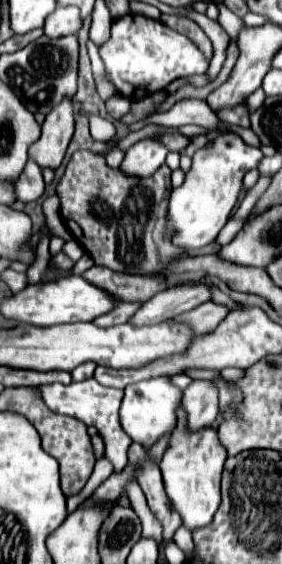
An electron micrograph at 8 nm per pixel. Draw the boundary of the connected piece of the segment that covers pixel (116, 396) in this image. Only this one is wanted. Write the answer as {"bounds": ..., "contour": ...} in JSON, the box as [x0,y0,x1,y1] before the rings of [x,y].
{"bounds":[38,378,132,474],"contour":[[[94,378],[90,380],[82,380],[82,382],[72,382],[68,386],[64,384],[46,384],[42,388],[38,388],[40,392],[40,398],[44,400],[44,404],[56,412],[56,414],[64,414],[64,416],[72,416],[72,418],[78,418],[80,422],[84,422],[86,426],[94,426],[98,428],[100,436],[104,438],[104,444],[106,444],[106,458],[112,462],[114,466],[114,474],[122,472],[128,464],[126,460],[126,448],[132,444],[130,438],[122,432],[120,424],[118,424],[118,408],[120,408],[120,402],[122,402],[122,396],[124,392],[122,390],[116,390],[116,388],[106,388],[106,386],[100,386]]]}

